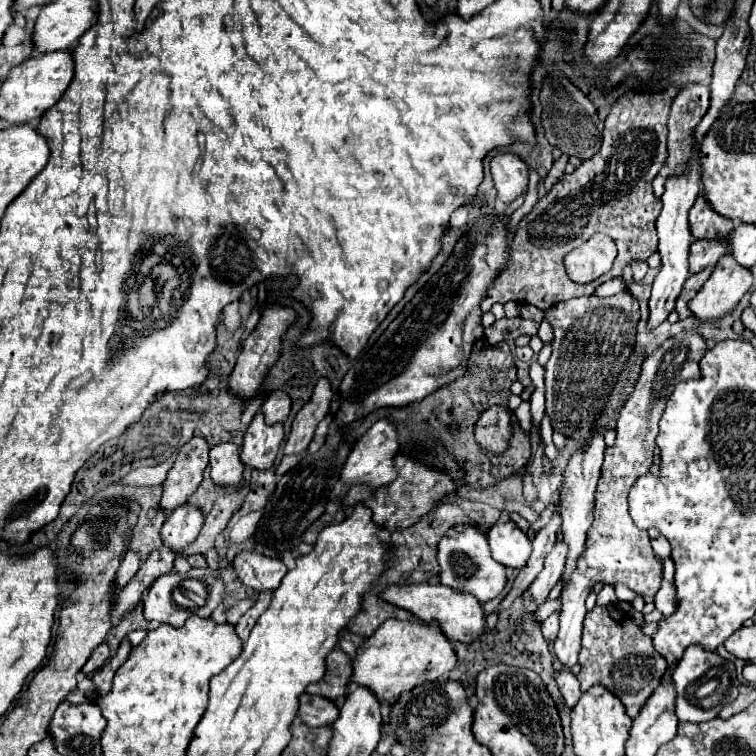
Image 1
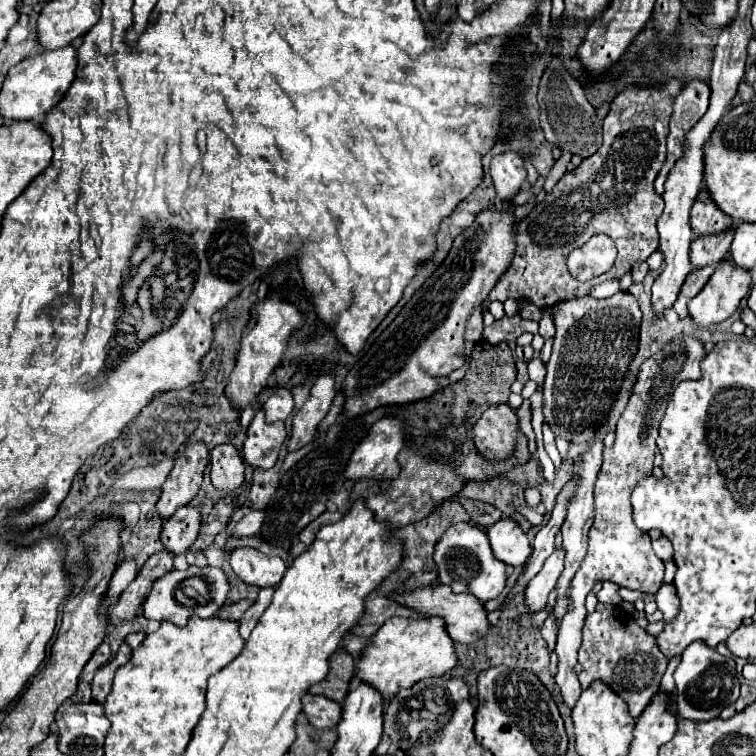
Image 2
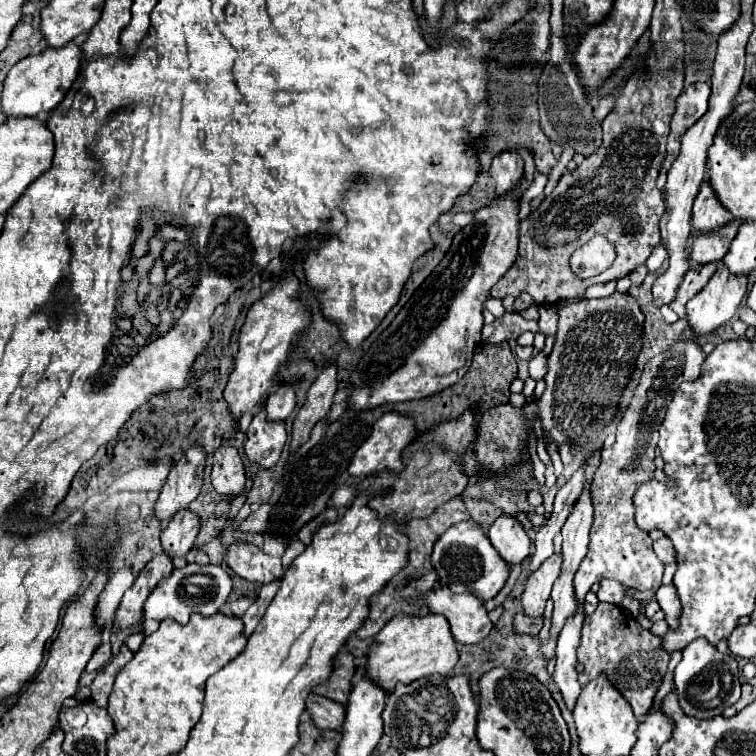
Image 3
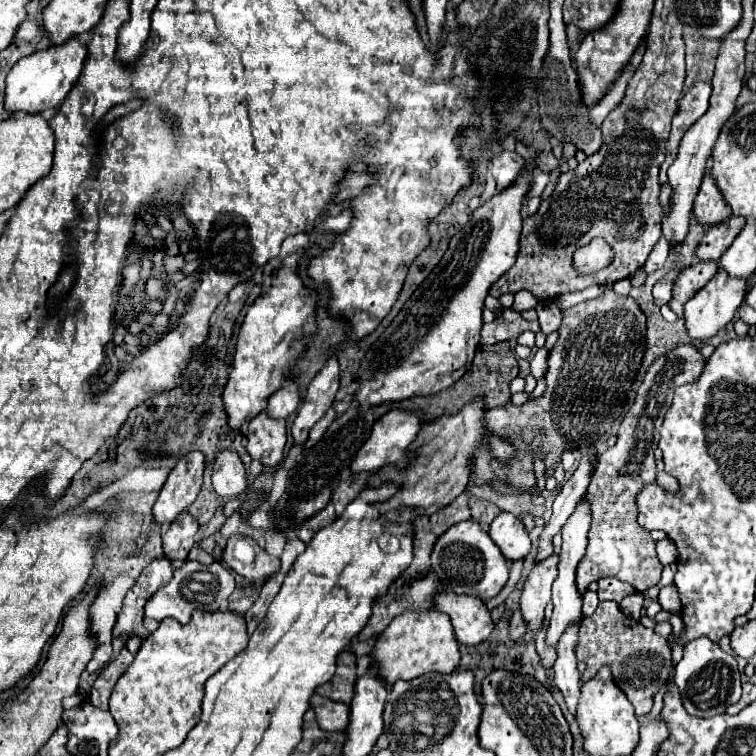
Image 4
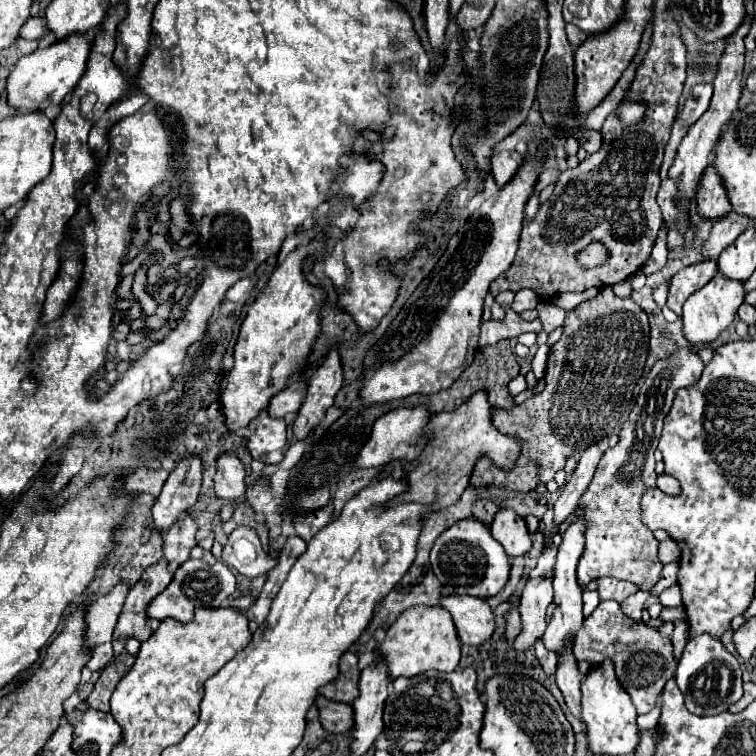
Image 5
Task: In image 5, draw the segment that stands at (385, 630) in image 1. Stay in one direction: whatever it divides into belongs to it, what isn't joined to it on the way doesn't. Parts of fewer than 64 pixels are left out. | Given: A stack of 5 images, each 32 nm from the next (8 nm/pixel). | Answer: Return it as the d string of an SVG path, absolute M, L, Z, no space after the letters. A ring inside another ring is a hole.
M414 606L404 610L386 630L386 638L378 644L378 656L386 660L390 680L400 676L412 678L428 670L452 672L460 662L460 640L452 624L452 616L440 606Z

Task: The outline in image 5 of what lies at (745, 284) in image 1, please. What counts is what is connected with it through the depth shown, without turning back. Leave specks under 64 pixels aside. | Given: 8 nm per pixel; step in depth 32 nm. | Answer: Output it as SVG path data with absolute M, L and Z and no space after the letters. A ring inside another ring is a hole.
M718 272L702 290L692 294L684 304L684 334L690 344L710 344L724 328L728 328L736 316L738 306L744 302L746 290L744 282L730 280L722 272Z

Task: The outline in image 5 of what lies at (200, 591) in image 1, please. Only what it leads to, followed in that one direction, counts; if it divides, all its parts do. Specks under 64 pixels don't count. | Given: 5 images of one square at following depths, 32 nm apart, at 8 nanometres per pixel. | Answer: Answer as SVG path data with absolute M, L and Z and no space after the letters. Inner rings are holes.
M186 560L176 572L172 582L148 604L146 616L164 620L174 618L178 622L190 622L196 608L220 608L226 604L226 598L236 590L236 578L230 572L228 566L222 562L216 562L214 566L208 566L202 560Z

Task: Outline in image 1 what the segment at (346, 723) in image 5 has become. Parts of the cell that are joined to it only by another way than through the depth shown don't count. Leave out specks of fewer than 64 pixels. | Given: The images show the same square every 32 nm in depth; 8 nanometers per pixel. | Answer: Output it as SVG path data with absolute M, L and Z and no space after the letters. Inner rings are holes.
M304 692L298 700L300 700L298 718L302 718L306 726L330 726L340 714L340 710L328 698L310 696Z

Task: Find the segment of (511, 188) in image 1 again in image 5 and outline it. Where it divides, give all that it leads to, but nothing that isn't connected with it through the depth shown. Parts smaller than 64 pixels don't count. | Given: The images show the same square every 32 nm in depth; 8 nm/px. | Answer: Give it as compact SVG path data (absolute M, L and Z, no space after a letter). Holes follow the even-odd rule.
M508 150L496 152L490 158L490 172L492 172L492 176L500 188L506 186L516 176L516 170L520 166L522 166L522 156L514 150L512 152L508 152Z

